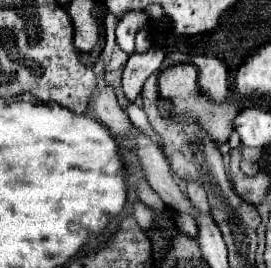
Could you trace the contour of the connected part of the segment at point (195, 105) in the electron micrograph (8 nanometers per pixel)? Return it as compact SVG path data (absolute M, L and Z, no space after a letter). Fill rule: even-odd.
M175 64L175 66L169 66L167 70L163 70L159 74L159 94L161 94L161 98L167 98L167 100L173 102L171 116L187 116L189 120L199 122L203 126L203 130L207 130L209 138L217 146L227 142L227 138L229 138L229 134L233 130L233 118L237 116L237 112L233 112L231 104L217 104L199 90L197 70L193 66L185 68L181 64Z

